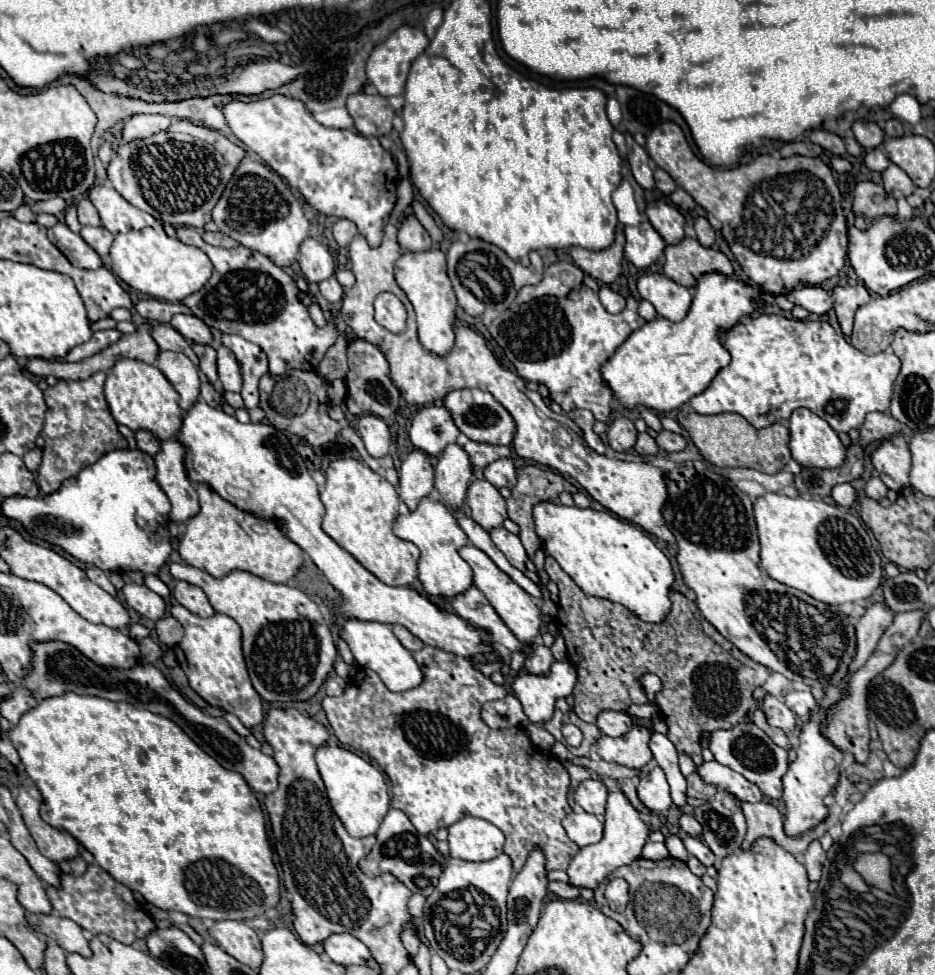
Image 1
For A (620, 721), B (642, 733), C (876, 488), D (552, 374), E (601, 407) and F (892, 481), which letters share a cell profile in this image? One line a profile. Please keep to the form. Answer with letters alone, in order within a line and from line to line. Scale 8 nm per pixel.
A
B
C
D E
F

